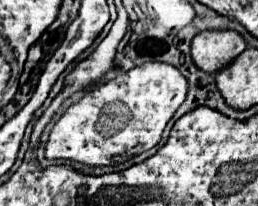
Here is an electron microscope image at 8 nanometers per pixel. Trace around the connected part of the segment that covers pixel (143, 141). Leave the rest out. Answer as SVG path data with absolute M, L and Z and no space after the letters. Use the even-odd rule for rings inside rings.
M147 62L87 92L51 128L45 156L87 166L115 166L159 144L167 122L187 96L185 76L171 64Z

